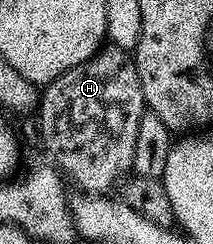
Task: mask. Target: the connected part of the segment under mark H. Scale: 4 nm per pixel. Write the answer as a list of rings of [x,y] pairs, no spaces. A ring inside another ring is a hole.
[[[106,44],[98,49],[88,60],[84,60],[84,64],[76,64],[76,68],[64,72],[64,76],[60,76],[54,82],[49,83],[49,85],[41,91],[40,101],[36,111],[36,119],[38,118],[38,126],[42,129],[42,142],[46,145],[47,152],[54,157],[54,159],[52,159],[53,165],[57,167],[71,183],[74,181],[75,184],[78,185],[77,189],[79,191],[106,196],[111,193],[110,189],[112,189],[114,185],[115,189],[115,187],[131,173],[134,165],[134,153],[136,152],[136,131],[140,129],[140,120],[143,114],[147,113],[147,110],[148,107],[144,100],[144,92],[140,88],[140,76],[136,72],[136,64],[134,63],[131,51],[121,50],[115,46]]]

